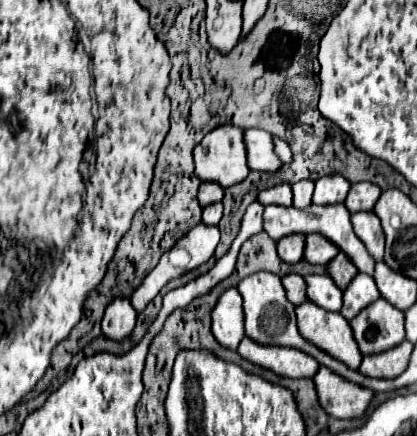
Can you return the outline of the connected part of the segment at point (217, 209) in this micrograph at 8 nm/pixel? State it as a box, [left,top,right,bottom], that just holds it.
[201,202,223,226]

